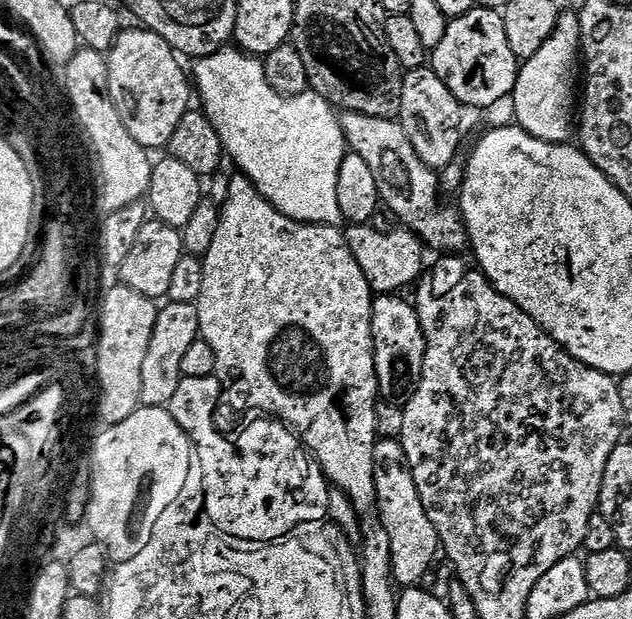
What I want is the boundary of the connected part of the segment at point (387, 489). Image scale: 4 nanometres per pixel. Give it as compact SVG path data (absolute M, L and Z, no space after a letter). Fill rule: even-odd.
M378 439L373 461L377 513L381 515L383 530L387 530L387 538L391 538L393 579L401 586L420 585L421 579L428 574L437 552L439 556L437 531L435 526L431 526L431 518L427 518L427 510L423 510L423 502L419 498L419 490L415 486L415 478L407 464L407 454L400 440Z

